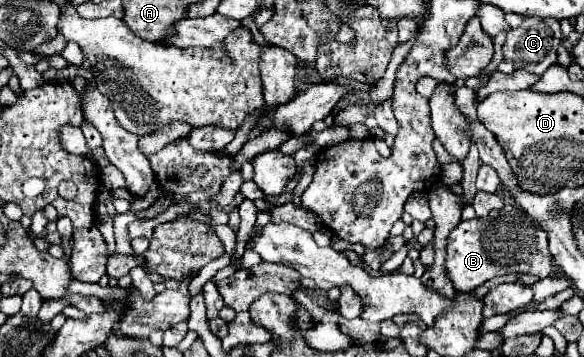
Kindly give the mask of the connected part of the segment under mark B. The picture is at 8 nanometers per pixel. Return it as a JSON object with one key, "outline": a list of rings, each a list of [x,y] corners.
{"outline":[[[514,203],[494,211],[488,219],[460,221],[448,237],[446,273],[460,293],[470,293],[482,283],[508,273],[530,273],[544,279],[552,273],[552,255],[548,251],[546,233]]]}

